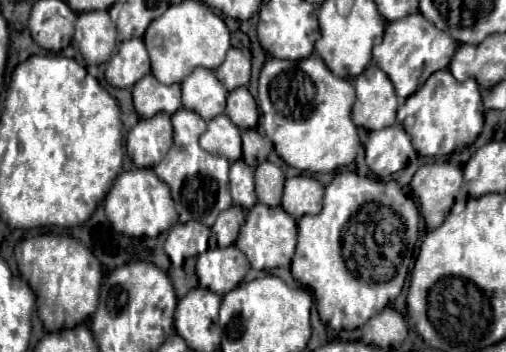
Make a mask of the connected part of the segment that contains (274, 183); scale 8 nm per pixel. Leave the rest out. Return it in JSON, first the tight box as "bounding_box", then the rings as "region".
{"bounding_box":[255,162,283,206],"region":[[[263,162],[255,170],[255,192],[257,200],[267,206],[281,206],[283,196],[283,170],[273,162]]]}

